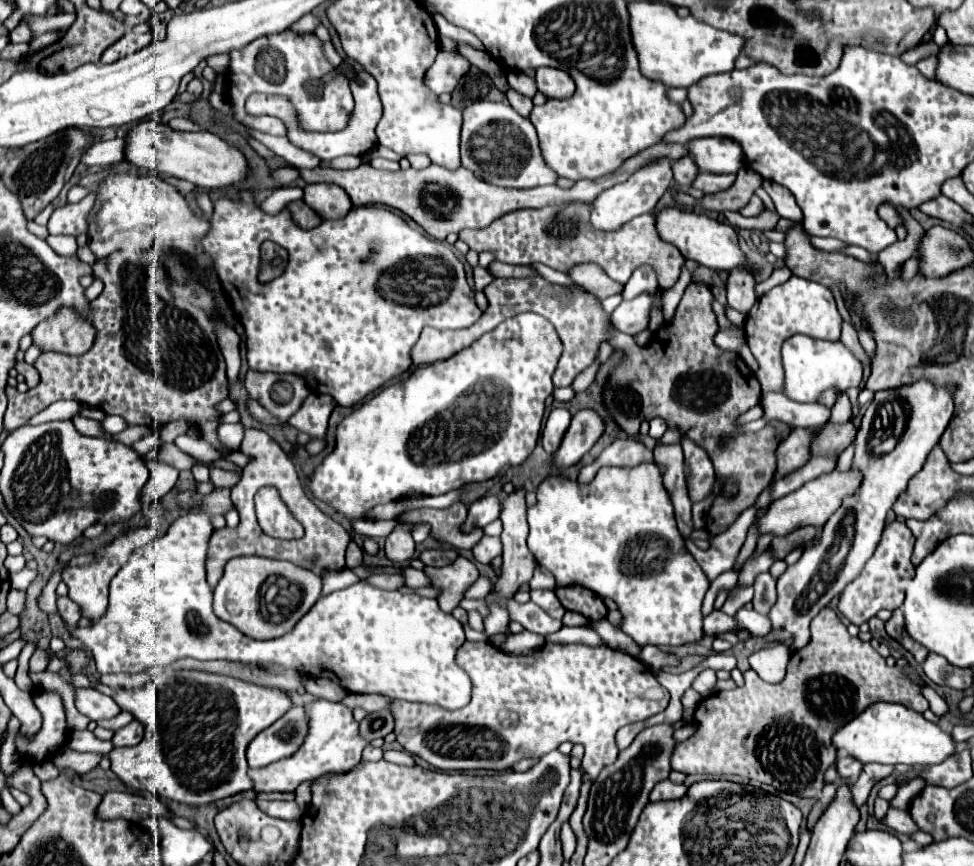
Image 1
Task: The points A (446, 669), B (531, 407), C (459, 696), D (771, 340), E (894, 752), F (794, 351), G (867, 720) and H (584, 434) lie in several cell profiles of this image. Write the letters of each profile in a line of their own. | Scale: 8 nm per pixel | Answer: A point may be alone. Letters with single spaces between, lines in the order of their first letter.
A C
B
D
E G
F
H

